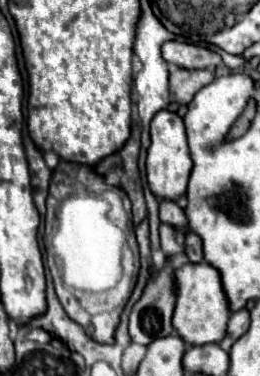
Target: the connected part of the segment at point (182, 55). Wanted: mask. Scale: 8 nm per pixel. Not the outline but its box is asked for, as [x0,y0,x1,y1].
[161,41,221,69]

